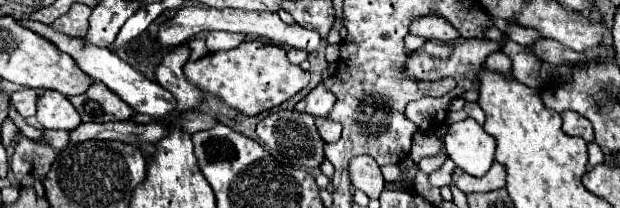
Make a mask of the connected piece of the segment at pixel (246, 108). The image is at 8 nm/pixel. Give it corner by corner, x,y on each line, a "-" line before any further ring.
245,40
233,50
207,54
195,62
187,62
183,70
193,84
219,96
229,108
235,108
245,116
271,110
309,84
309,72
297,64
291,64
285,48
261,40

